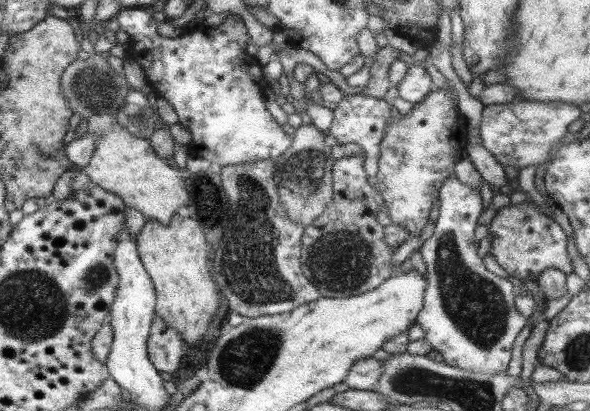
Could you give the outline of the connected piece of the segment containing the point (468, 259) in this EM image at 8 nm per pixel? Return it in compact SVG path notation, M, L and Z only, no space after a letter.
M448 178L442 182L438 192L438 217L433 234L424 240L418 251L426 266L426 288L423 294L422 309L414 321L424 331L423 340L432 347L432 354L443 357L443 363L455 366L460 370L479 373L505 372L511 358L511 344L519 330L525 326L525 318L517 314L513 306L513 288L508 280L497 278L487 272L481 260L475 254L471 242L475 222L481 214L481 196L477 189L459 182L459 179Z

